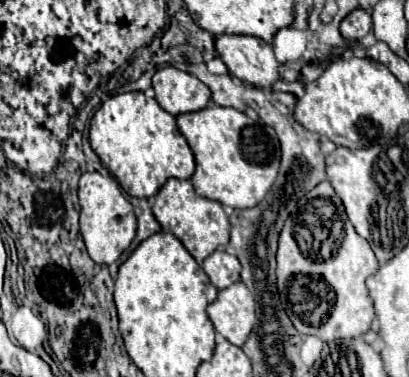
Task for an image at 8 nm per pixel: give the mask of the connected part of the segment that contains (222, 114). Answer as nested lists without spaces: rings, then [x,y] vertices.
[[[206,107],[196,113],[184,113],[176,117],[180,133],[186,137],[194,159],[196,159],[196,171],[192,175],[192,185],[200,197],[220,201],[222,205],[230,205],[234,209],[248,209],[256,207],[266,193],[270,191],[272,183],[276,181],[276,173],[280,167],[280,143],[272,127],[252,121],[246,113],[236,111],[232,107]]]

